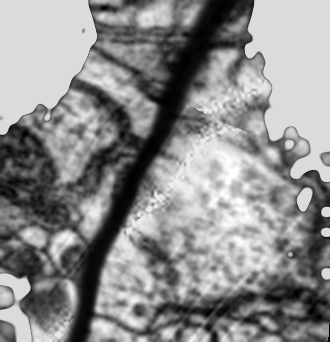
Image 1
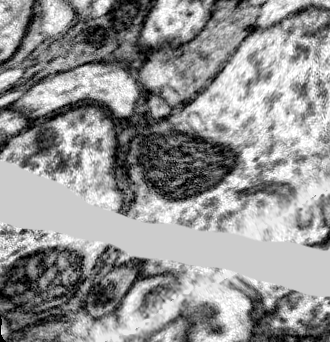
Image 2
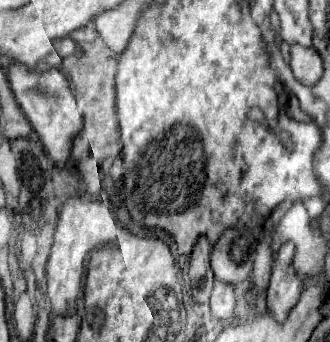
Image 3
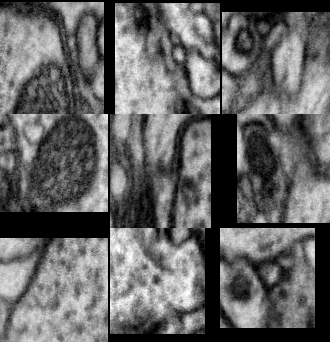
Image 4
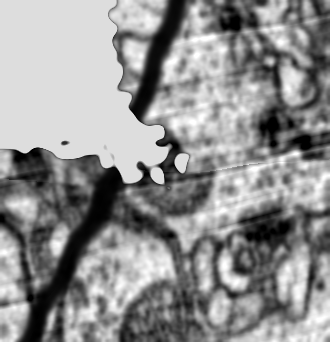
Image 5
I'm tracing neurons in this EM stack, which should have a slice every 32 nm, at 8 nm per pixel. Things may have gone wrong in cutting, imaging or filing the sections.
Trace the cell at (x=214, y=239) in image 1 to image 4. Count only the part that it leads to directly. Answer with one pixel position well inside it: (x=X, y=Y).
(x=99, y=125)

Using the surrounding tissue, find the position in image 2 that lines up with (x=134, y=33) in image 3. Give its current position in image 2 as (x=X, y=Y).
(x=285, y=22)

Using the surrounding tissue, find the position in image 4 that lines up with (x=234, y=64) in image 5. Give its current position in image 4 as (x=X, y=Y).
(x=147, y=62)

